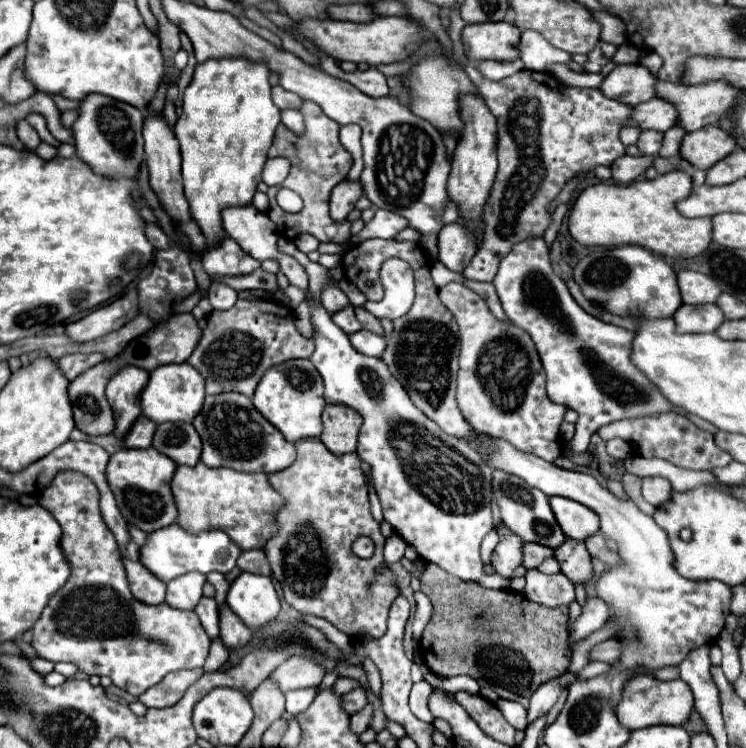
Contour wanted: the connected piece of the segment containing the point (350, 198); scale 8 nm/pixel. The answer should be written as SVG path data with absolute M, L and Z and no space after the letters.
M350 179L340 181L340 185L332 189L332 199L330 199L332 219L334 221L346 219L362 195L364 195L364 187L360 187L360 181L350 181Z

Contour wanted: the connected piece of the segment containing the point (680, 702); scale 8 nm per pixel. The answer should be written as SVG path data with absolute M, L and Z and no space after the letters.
M636 675L624 685L620 703L614 707L614 711L622 727L626 727L628 731L636 731L652 725L684 725L692 705L694 697L684 681L658 681L650 675Z

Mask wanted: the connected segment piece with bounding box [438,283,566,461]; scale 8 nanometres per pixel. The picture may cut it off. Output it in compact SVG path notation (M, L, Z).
M462 283L440 287L438 297L460 327L462 351L456 401L464 419L484 435L508 439L518 451L528 451L544 461L558 459L562 453L558 427L566 407L548 399L546 375L530 335L512 323L498 321L486 301Z

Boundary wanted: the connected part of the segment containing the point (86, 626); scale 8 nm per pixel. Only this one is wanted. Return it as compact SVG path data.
M58 471L56 479L52 479L52 483L38 497L38 503L46 507L62 527L60 543L68 561L72 563L72 575L68 583L50 599L44 613L32 627L32 647L42 659L52 663L72 663L78 667L78 671L88 675L108 675L116 687L140 697L146 689L160 683L160 679L172 671L202 667L210 649L210 637L194 611L178 611L166 603L146 605L134 599L126 581L116 539L100 517L98 497L100 495L92 479L80 475L80 471Z

